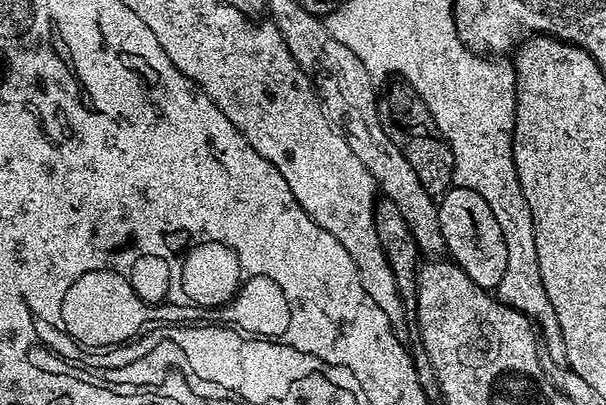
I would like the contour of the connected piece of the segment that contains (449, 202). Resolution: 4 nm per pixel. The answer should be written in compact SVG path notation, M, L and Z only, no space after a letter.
M451 187L438 200L438 222L444 238L447 255L478 286L494 290L502 282L506 274L506 238L502 238L502 229L498 226L490 206L482 194L474 194L474 190Z

